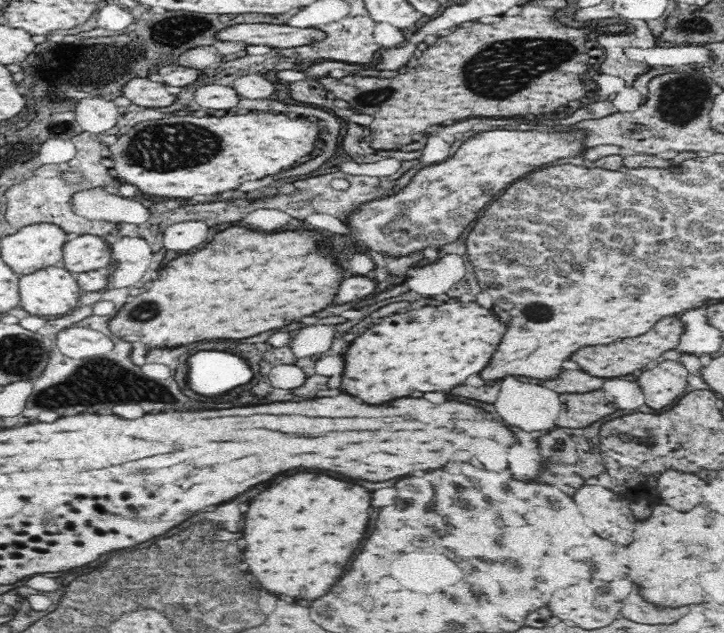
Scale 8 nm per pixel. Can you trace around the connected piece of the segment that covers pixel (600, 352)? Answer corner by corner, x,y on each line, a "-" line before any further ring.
676,316
662,318
650,332
646,332
642,336
624,338
624,340
618,340
618,342
608,344
608,346
586,346
586,348
580,348
572,356
572,360
584,372
598,378
610,379
626,376
626,374
632,374
634,370
642,370
646,364
650,364
652,360
662,356
666,350
676,350
682,332
684,332
682,322

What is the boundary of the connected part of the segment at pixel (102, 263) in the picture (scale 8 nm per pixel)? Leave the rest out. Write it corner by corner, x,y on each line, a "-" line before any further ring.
77,235
64,244
64,268
74,274
105,270
112,264
113,248
98,235

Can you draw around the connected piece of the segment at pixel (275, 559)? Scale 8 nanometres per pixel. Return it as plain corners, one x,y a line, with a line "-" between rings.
312,472
284,478
270,490
260,492
244,514
244,562
268,592
296,600
316,600
328,594
324,590
330,590
332,582
344,574
354,548
366,536
368,508
370,492
346,480

